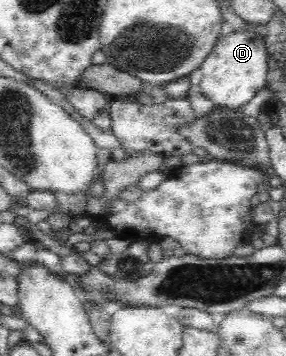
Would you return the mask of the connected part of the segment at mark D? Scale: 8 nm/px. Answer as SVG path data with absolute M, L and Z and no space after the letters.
M232 30L215 44L202 62L199 68L199 91L212 100L216 109L244 106L267 84L268 56L264 35Z

